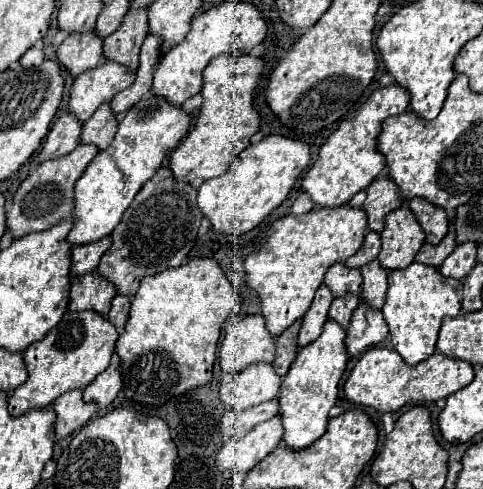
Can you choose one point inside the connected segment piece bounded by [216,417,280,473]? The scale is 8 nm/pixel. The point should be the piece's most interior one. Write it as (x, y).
(240, 456)

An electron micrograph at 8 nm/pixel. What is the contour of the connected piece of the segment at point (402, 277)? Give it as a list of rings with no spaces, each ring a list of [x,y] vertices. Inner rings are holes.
[[[410,263],[408,267],[396,269],[388,275],[388,293],[386,303],[382,307],[382,315],[388,323],[394,349],[408,365],[416,365],[434,353],[440,323],[444,317],[460,315],[460,299],[462,283],[456,279],[442,277],[440,271],[434,267]]]

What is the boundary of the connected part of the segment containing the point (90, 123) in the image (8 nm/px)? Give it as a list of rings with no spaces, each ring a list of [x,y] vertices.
[[[106,103],[104,107],[100,107],[84,125],[82,125],[82,135],[80,135],[80,143],[84,145],[96,145],[98,151],[106,149],[118,129],[118,121],[112,115],[110,105]]]

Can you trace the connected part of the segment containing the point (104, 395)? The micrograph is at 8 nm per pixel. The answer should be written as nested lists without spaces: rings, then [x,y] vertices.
[[[112,357],[108,369],[102,371],[102,373],[92,381],[92,385],[88,385],[88,387],[84,389],[84,401],[96,403],[98,409],[104,409],[104,407],[108,407],[108,405],[116,399],[120,387],[122,387],[122,377],[120,377],[118,359]]]

